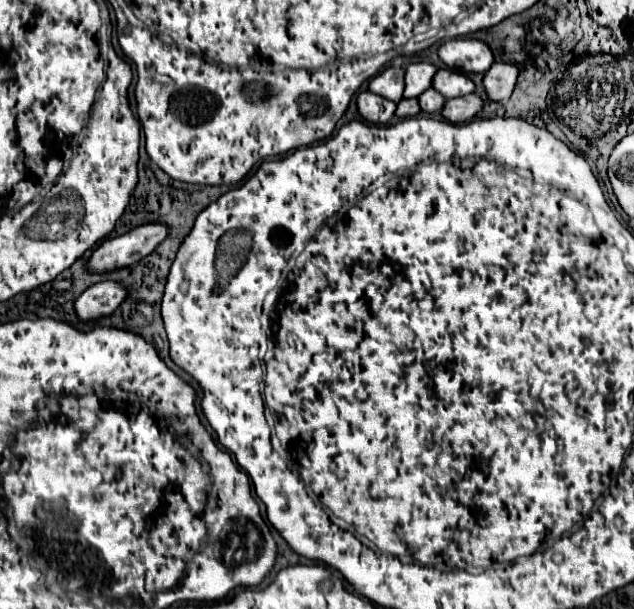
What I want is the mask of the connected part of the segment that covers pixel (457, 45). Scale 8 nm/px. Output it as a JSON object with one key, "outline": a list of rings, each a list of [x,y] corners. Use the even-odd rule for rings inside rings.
{"outline":[[[452,39],[440,45],[438,57],[446,67],[460,73],[486,73],[494,63],[492,51],[478,39]]]}

